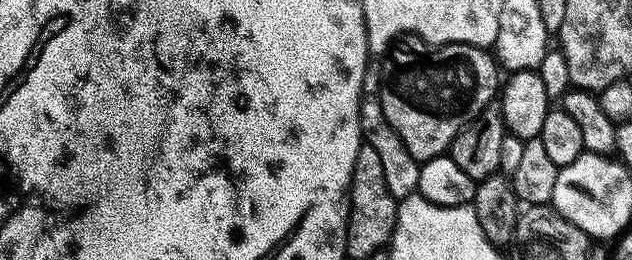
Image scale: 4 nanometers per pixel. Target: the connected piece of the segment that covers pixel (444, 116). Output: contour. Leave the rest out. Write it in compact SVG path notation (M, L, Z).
M441 45L433 48L432 53L428 53L425 57L416 57L413 61L408 61L405 65L400 65L380 86L380 102L382 103L382 111L386 115L386 119L390 123L390 127L394 127L394 131L398 135L398 139L402 139L402 143L406 143L406 151L410 151L410 155L414 155L414 159L421 163L434 159L435 157L447 154L452 148L452 140L458 135L458 131L462 131L465 125L471 123L485 107L493 104L494 98L498 93L498 81L496 85L496 69L497 62L494 60L493 54L487 48L478 45Z

